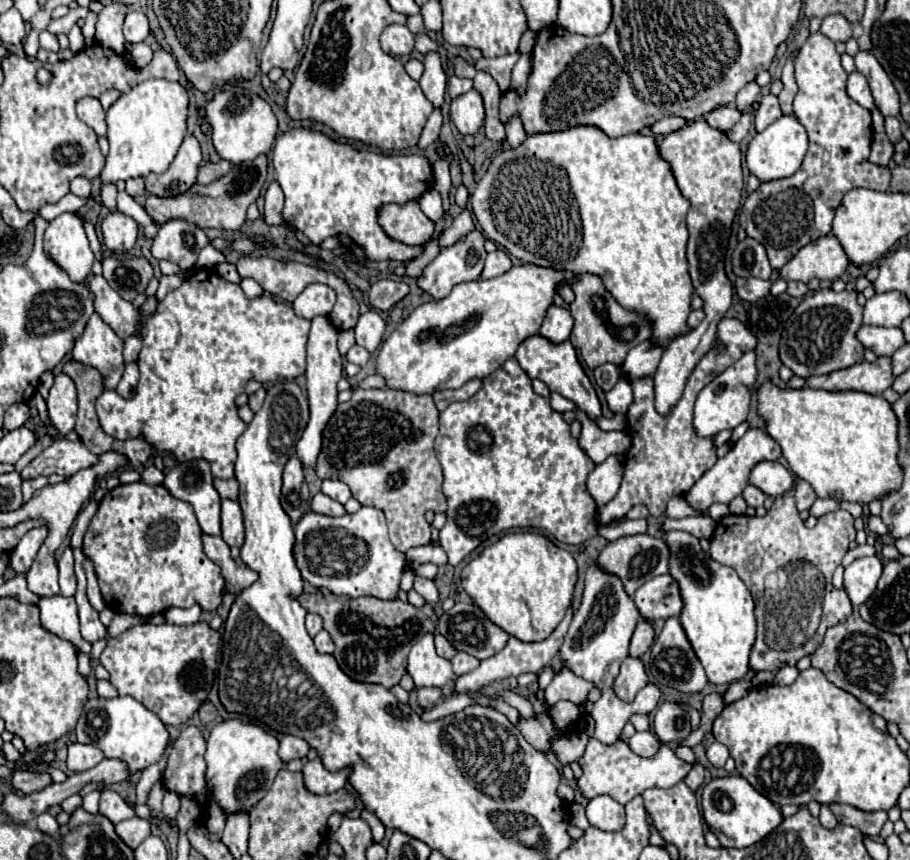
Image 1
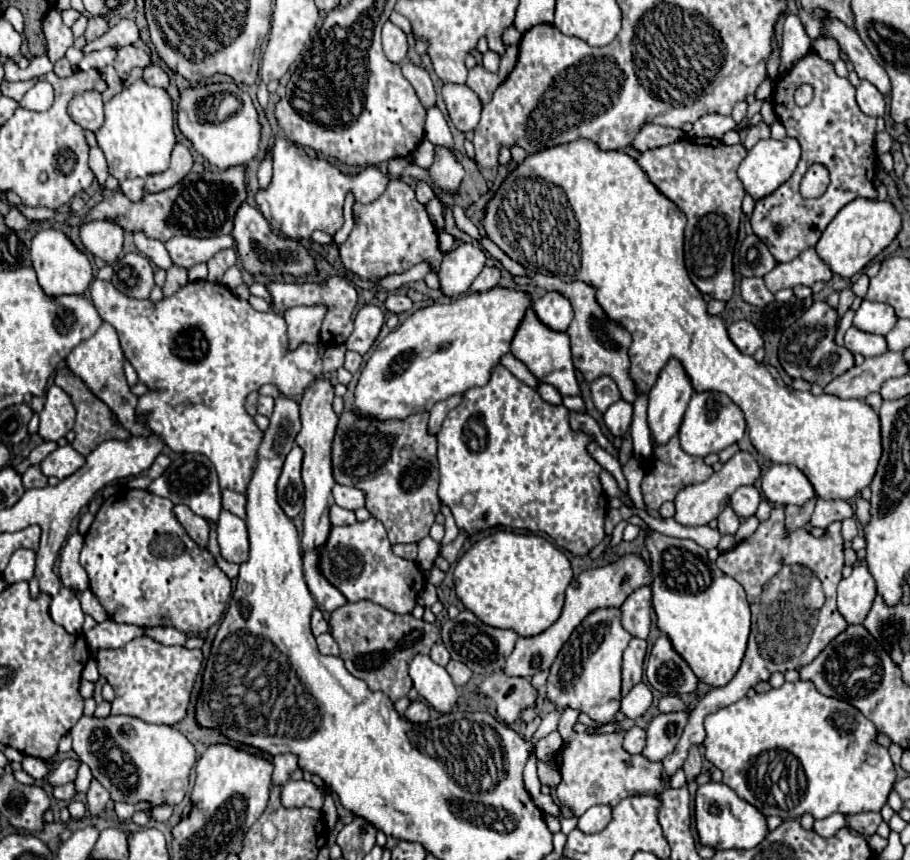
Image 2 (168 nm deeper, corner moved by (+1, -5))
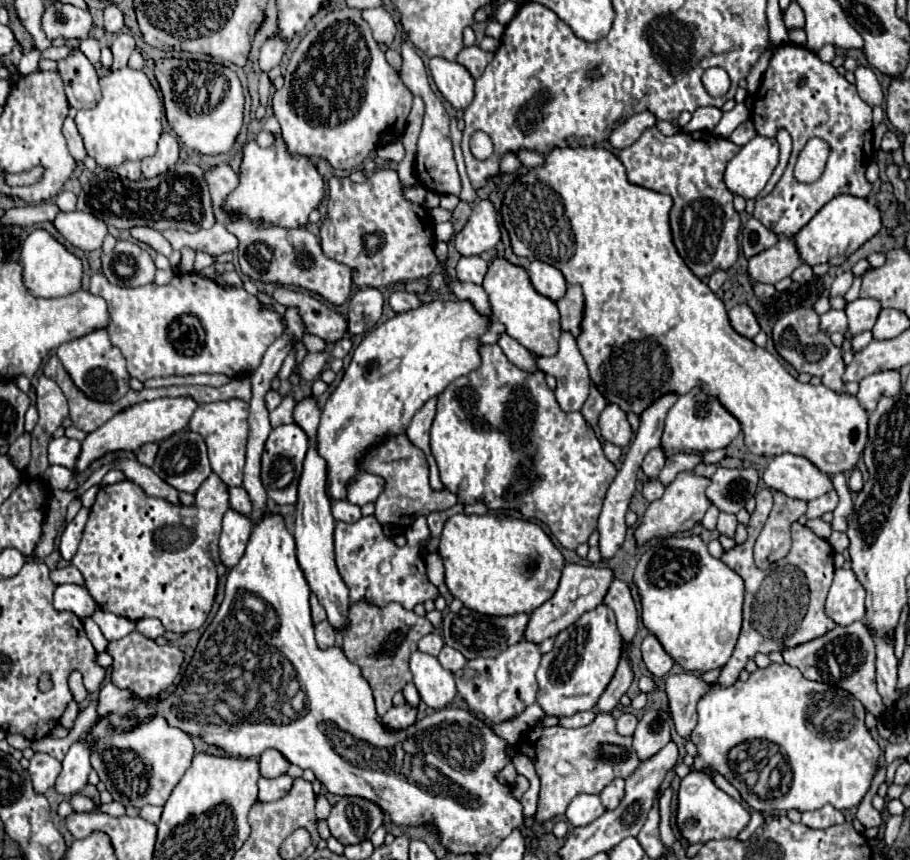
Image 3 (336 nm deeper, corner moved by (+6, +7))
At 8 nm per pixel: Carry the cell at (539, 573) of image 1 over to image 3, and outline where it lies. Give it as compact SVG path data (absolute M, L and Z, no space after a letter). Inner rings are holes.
M455 514L445 522L439 554L445 564L445 584L449 592L459 598L467 608L487 614L487 616L513 616L513 614L531 614L535 608L545 604L549 596L557 590L561 570L565 566L563 554L545 534L539 524L517 520L511 516L483 514L483 516L465 516Z

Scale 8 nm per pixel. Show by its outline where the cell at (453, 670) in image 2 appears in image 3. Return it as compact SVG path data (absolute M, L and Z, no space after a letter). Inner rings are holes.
M443 646L443 650L441 650L441 654L437 656L439 658L439 662L441 662L441 666L443 668L447 668L447 670L451 670L451 672L457 672L459 668L463 668L465 666L465 656L461 654L461 652L457 652L455 648L451 648L451 646Z

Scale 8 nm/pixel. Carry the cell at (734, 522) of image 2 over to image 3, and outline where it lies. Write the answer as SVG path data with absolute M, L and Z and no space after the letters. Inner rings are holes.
M721 512L721 514L719 514L719 520L717 520L717 530L719 530L721 534L727 534L727 536L733 538L735 528L737 528L737 518L735 518L733 514Z

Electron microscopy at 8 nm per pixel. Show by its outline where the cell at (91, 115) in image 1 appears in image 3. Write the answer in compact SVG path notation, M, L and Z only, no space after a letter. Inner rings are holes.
M71 52L67 58L59 60L59 74L65 82L69 106L75 110L97 106L101 100L99 78L93 64L81 52Z

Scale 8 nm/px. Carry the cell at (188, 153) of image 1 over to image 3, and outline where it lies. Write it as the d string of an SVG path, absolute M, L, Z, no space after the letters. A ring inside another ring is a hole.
M165 132L165 134L161 134L157 154L151 156L151 158L145 158L141 162L143 164L143 176L145 178L159 176L159 174L167 172L177 160L179 160L179 142L173 134Z

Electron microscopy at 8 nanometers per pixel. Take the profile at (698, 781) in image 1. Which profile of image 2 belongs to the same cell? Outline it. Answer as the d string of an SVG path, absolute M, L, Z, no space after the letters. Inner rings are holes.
M694 744L694 746L690 746L688 758L686 758L686 762L684 762L684 774L686 774L688 782L692 782L692 780L700 774L700 768L702 768L702 756L700 756L700 752L698 752L698 746Z

